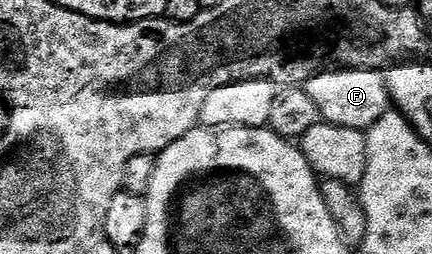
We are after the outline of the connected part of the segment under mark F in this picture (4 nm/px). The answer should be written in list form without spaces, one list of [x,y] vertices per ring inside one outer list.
[[[348,68],[322,70],[321,73],[316,74],[310,82],[305,83],[303,89],[311,96],[315,108],[319,108],[319,112],[324,121],[337,124],[343,128],[355,128],[356,130],[368,131],[369,127],[374,126],[391,106],[389,93],[385,87],[384,73],[376,70],[351,70]]]

